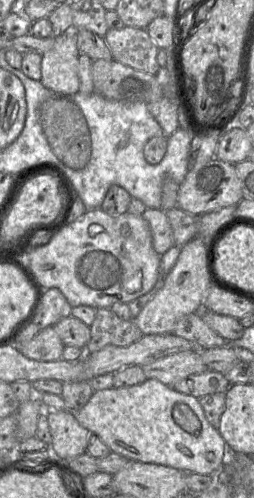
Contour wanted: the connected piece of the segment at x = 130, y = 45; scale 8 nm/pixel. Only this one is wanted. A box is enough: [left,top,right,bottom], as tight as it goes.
[104,26,160,76]

